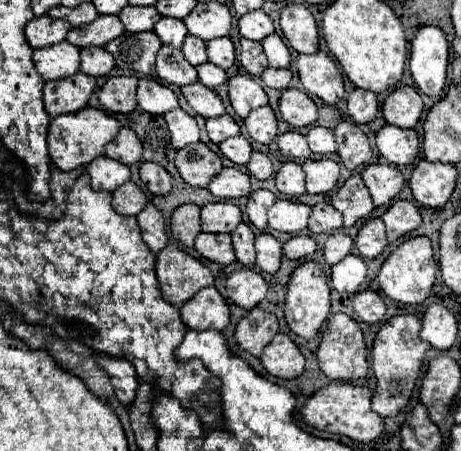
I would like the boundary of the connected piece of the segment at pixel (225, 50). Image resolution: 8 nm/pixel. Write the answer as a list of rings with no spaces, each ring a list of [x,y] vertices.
[[[228,36],[210,40],[206,44],[206,54],[208,54],[208,62],[212,62],[212,64],[224,68],[224,70],[228,70],[234,64],[234,58],[236,58],[234,44],[232,44],[232,40]]]

